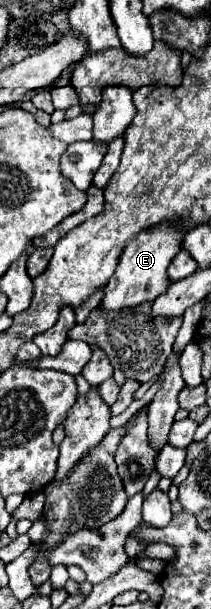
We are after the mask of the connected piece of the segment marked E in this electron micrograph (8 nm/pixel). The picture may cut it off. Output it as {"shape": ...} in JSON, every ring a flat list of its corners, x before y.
{"shape":[[159,224,155,228,149,228,141,234,137,234,133,240,129,240,127,248,123,250,123,256,119,258,117,270,111,276,109,284,103,290,103,298,99,304,99,310,123,310,123,308,135,308,143,302,157,300,163,292,167,292,171,280,167,276,167,268,171,264,171,258,181,250,181,236,171,224]]}

